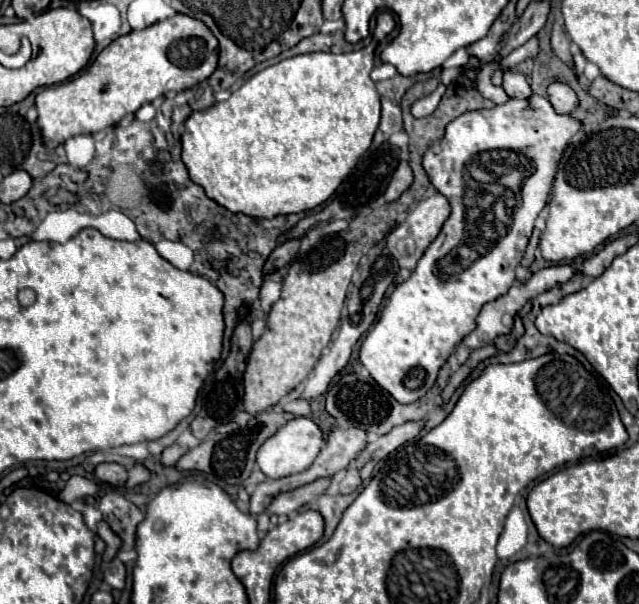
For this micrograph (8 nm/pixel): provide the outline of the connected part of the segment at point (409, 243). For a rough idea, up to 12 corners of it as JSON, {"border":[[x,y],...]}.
{"border":[[441,194],[417,202],[385,238],[399,268],[415,270],[449,218]]}

